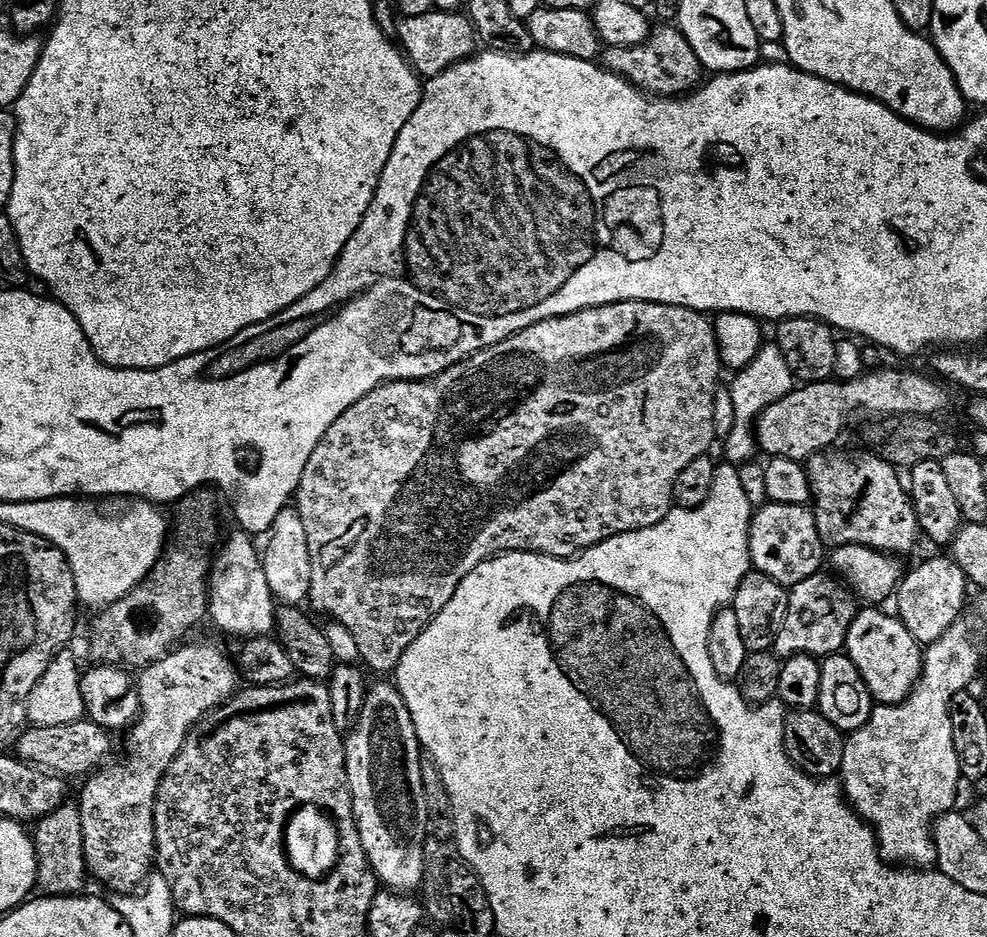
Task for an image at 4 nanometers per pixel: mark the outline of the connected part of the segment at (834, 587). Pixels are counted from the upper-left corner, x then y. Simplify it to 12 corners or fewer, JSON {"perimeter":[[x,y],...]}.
{"perimeter":[[835,575],[791,585],[781,661],[844,652],[858,600]]}

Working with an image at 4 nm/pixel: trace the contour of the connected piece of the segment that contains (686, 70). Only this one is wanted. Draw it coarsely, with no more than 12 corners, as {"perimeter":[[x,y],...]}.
{"perimeter":[[676,26],[641,44],[605,47],[602,64],[652,98],[683,97],[702,80]]}

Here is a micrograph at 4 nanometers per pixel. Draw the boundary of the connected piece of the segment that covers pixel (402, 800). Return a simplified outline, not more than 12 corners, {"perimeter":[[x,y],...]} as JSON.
{"perimeter":[[395,683],[344,741],[364,853],[389,892],[424,882],[422,749]]}

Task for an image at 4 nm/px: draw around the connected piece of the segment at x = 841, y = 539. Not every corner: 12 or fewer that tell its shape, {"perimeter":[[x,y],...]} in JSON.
{"perimeter":[[806,461],[820,540],[903,558],[922,540],[897,465]]}

